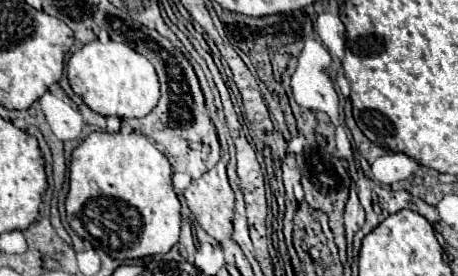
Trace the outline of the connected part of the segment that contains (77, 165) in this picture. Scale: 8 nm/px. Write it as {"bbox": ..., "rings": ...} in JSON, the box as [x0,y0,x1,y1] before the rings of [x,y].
{"bbox":[65,131,181,259],"rings":[[[93,131],[91,135],[87,135],[87,139],[73,151],[71,155],[71,167],[69,167],[69,195],[65,201],[65,209],[67,209],[67,221],[69,225],[85,239],[89,241],[93,247],[105,251],[109,257],[113,259],[137,259],[137,257],[145,257],[145,255],[159,255],[159,253],[167,253],[177,241],[179,241],[179,227],[181,227],[181,215],[179,215],[179,199],[173,191],[173,183],[171,183],[171,165],[167,161],[167,157],[141,133],[107,133],[107,131]]]}

